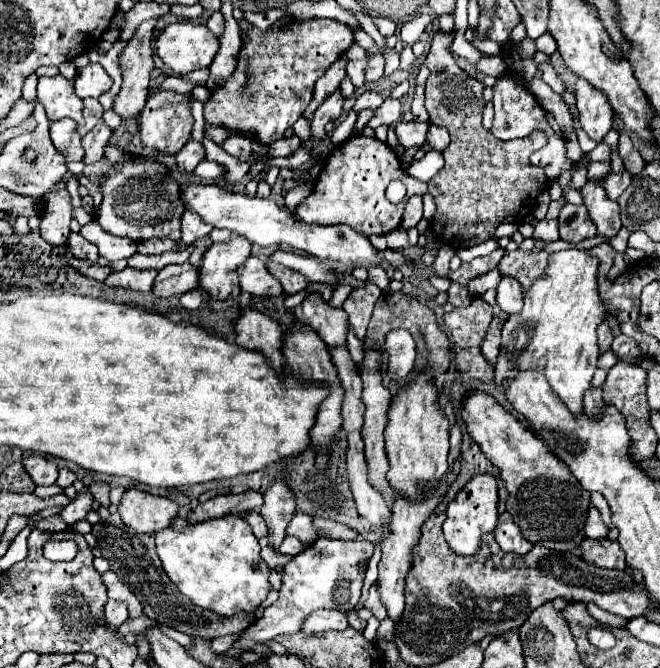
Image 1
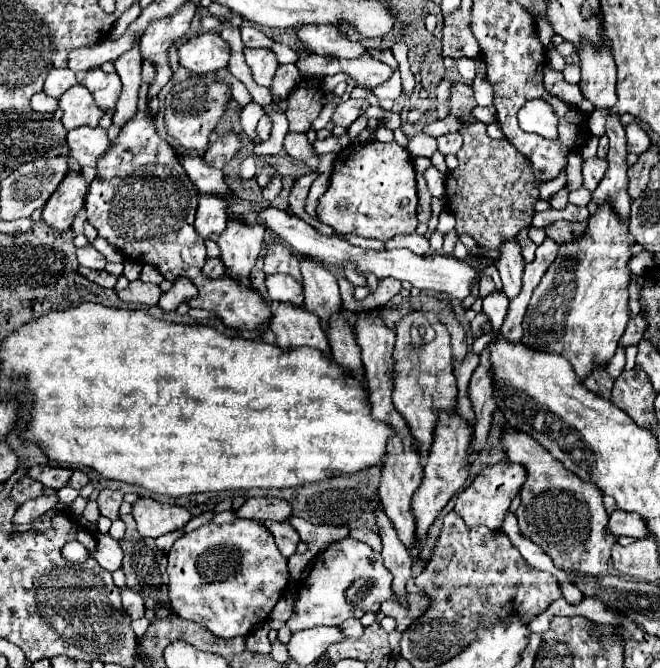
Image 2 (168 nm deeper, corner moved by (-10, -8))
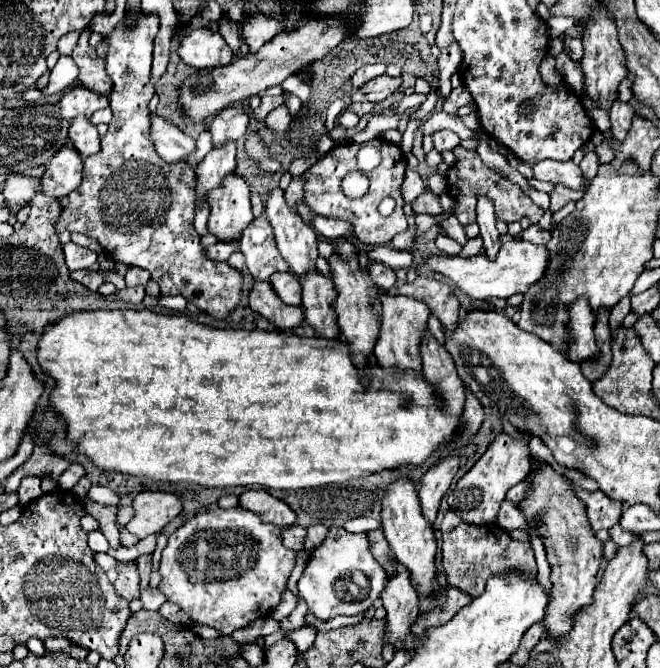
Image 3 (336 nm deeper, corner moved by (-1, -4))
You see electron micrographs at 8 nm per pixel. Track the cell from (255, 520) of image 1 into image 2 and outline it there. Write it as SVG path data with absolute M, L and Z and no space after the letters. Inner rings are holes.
M275 522L275 524L269 526L269 530L275 536L275 542L277 542L277 546L279 546L279 550L281 550L283 556L289 558L291 554L295 554L297 544L301 542L301 538L299 538L297 530L289 522L281 522L281 524Z

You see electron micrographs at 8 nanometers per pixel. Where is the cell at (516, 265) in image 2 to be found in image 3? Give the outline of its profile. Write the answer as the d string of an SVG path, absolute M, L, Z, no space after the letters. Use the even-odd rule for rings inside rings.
M478 198L476 214L478 214L476 222L480 226L480 236L484 240L484 254L486 254L486 258L496 258L502 242L500 242L500 232L496 230L496 218L494 218L492 202L488 198Z

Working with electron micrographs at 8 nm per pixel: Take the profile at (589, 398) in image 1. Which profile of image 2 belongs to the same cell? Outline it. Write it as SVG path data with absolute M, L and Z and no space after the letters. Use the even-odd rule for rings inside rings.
M595 366L595 370L583 380L583 384L591 392L595 392L595 394L599 394L603 398L609 398L611 396L611 388L613 388L613 378L605 370L605 366Z

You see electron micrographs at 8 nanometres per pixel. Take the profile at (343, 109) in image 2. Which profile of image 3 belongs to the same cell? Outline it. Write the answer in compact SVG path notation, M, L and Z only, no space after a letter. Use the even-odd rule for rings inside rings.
M378 76L370 82L366 82L364 86L356 88L350 94L352 102L382 102L384 98L388 98L392 92L398 90L402 78L390 78L390 76Z

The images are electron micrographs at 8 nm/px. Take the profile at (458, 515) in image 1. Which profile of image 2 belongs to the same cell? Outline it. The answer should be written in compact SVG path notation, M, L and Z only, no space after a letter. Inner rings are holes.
M501 460L497 464L491 464L487 468L483 468L477 478L471 482L469 488L465 488L459 496L457 496L457 502L455 502L455 512L461 514L461 518L465 520L467 526L487 526L491 530L499 530L501 524L503 524L503 518L509 510L509 504L511 500L519 494L523 482L527 480L527 470L519 464L513 464L513 462L507 462Z

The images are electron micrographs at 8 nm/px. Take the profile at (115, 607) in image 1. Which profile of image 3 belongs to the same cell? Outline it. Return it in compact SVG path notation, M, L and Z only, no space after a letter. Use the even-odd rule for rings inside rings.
M134 560L130 562L118 562L118 578L114 582L116 594L128 602L138 598L138 570L134 570Z

